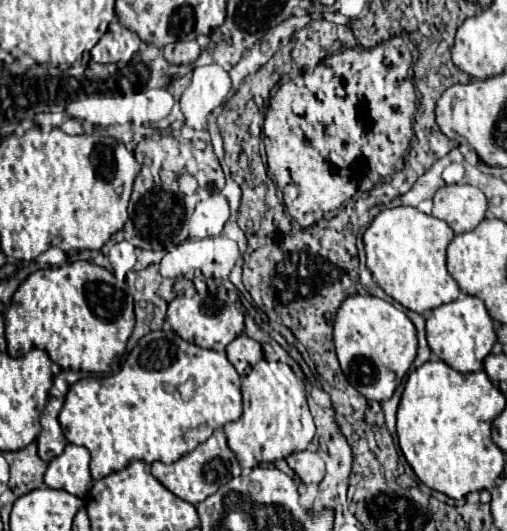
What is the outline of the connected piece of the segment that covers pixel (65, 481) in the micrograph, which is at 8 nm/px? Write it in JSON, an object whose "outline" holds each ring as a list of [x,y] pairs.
{"outline":[[[67,445],[61,457],[55,457],[45,471],[45,485],[51,489],[65,489],[71,495],[85,497],[93,485],[89,473],[91,455],[85,447]]]}

